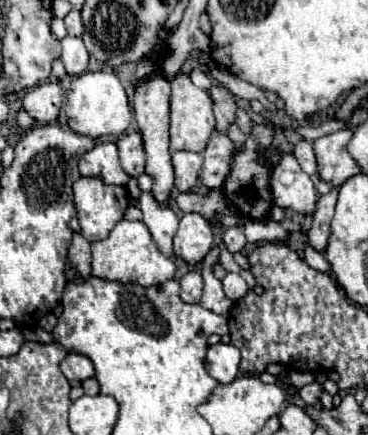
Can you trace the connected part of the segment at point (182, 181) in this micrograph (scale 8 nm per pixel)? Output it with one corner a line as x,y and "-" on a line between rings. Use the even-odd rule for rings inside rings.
175,152
173,154
173,166
175,166
175,186
179,192
189,192
195,188
199,170
203,166
203,154
197,152

